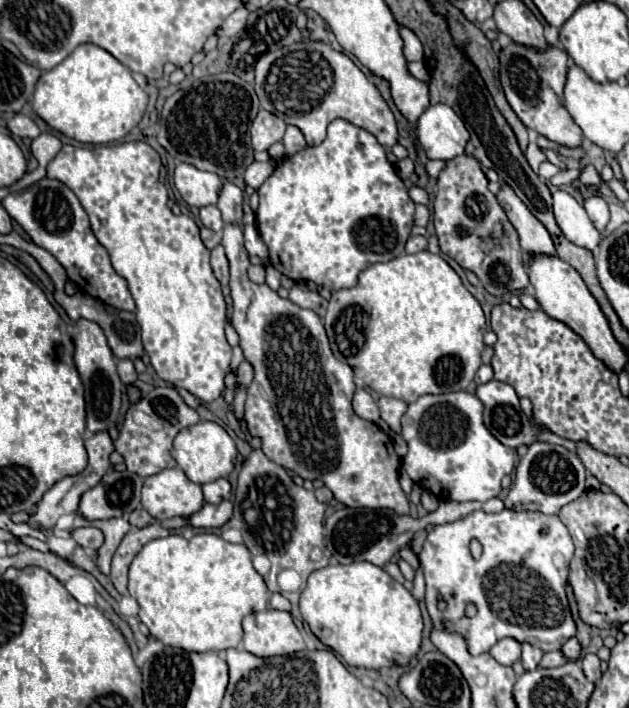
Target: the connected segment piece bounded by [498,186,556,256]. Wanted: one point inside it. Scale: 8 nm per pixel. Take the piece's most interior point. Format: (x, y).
(534, 238)

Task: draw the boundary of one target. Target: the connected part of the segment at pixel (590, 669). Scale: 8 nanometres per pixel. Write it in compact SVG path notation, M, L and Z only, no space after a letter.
M584 654L582 658L582 670L586 674L586 678L590 682L598 682L600 680L600 658L596 654Z

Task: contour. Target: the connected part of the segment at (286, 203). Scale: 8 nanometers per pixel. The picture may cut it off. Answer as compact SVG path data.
M334 120L322 144L306 146L298 154L284 158L258 188L258 194L258 230L268 246L272 266L294 282L312 280L332 292L354 286L358 274L368 264L388 262L404 254L404 244L414 224L414 202L394 166L388 162L386 150L372 134L346 120Z

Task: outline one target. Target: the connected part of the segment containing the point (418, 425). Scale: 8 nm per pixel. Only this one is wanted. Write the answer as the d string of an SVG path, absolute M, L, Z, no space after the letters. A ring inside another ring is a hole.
M468 392L452 394L426 394L408 404L402 416L402 438L408 442L408 454L402 468L424 490L436 494L440 500L480 500L486 502L500 494L500 482L514 470L514 450L500 444L482 422L482 402Z

